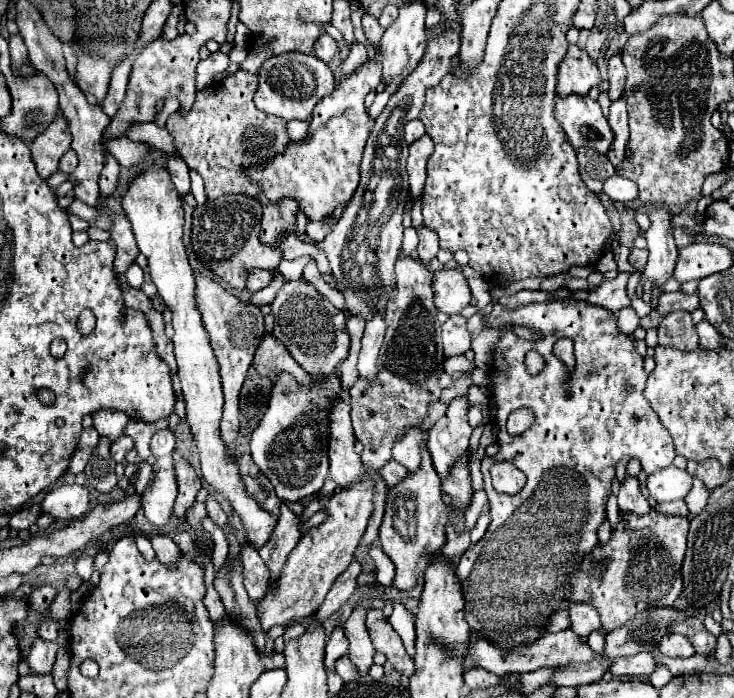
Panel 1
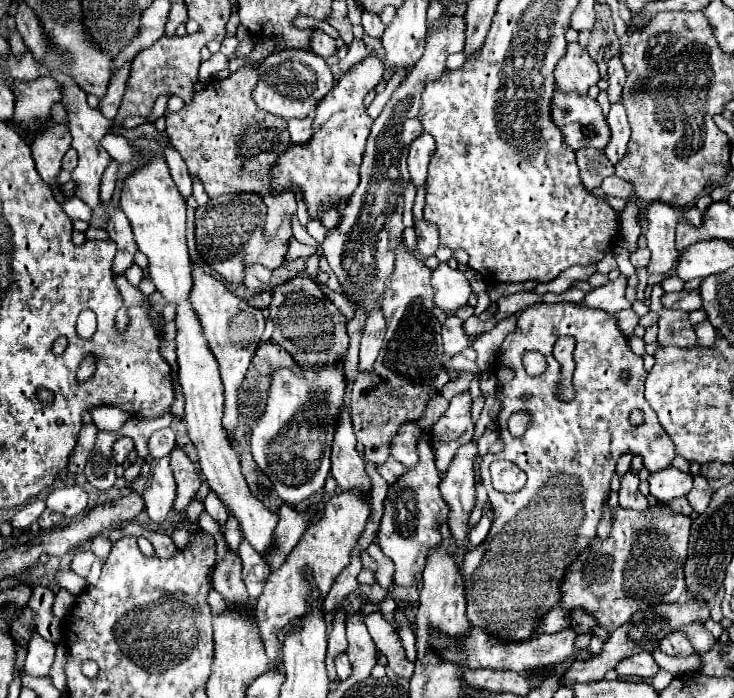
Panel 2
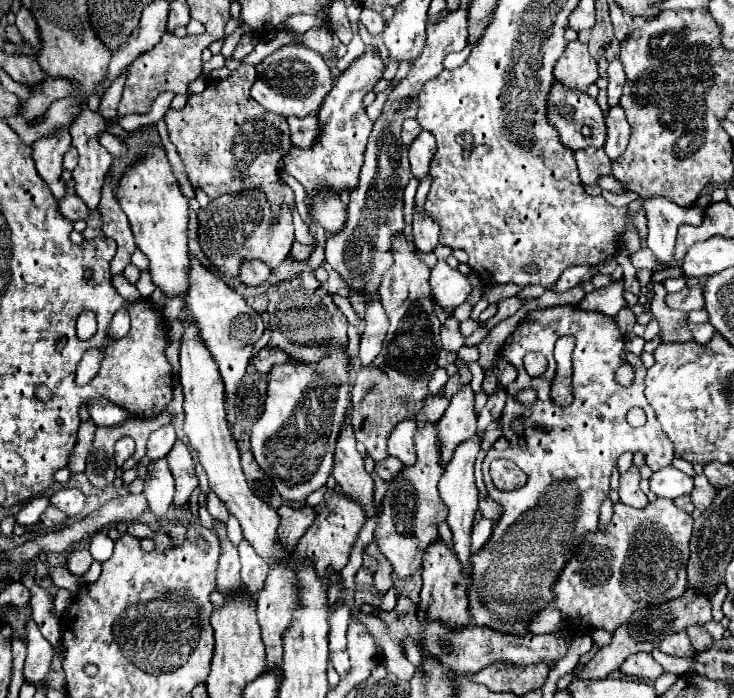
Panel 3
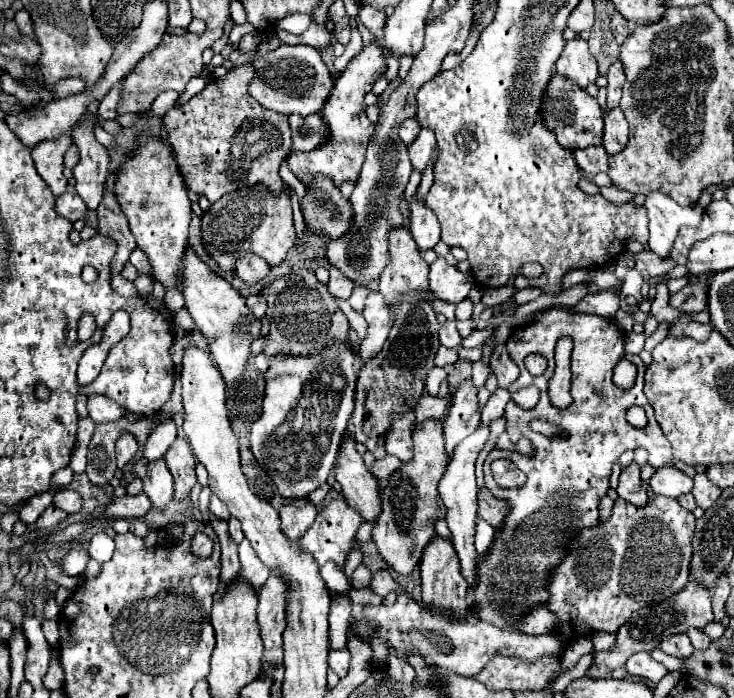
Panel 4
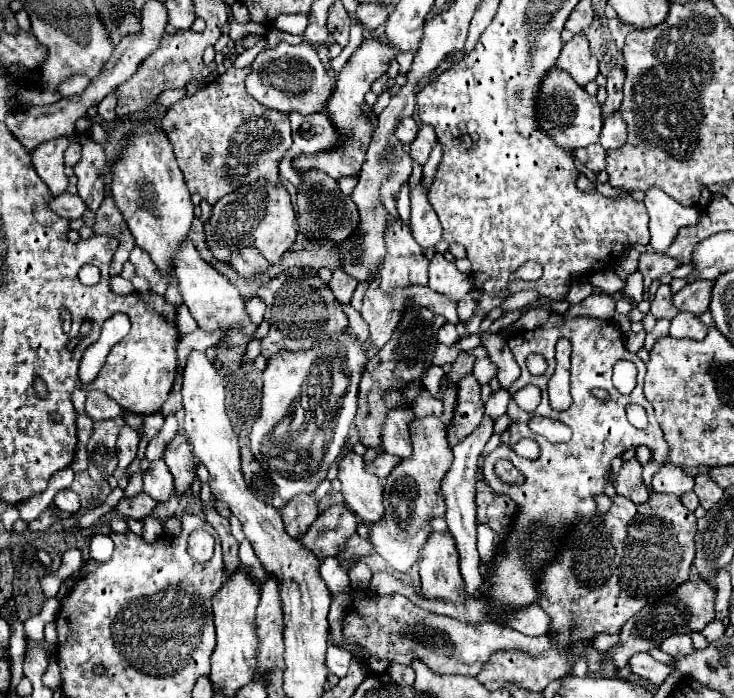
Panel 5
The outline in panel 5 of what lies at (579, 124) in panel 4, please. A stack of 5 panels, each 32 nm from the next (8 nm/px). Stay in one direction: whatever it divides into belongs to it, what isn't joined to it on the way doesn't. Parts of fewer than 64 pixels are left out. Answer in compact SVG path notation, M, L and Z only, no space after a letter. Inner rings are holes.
M550 68L540 84L536 96L536 120L538 128L542 132L548 132L554 138L556 146L564 150L576 150L582 146L596 144L602 130L602 114L596 96L590 96L568 76L568 72L558 68Z

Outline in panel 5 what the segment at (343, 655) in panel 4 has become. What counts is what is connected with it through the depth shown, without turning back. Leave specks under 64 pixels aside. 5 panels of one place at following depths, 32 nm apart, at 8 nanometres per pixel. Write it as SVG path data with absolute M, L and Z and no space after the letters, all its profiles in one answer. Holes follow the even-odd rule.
M328 646L326 650L326 670L338 678L344 678L346 672L348 672L348 666L350 666L350 660L352 656L348 652L344 652L342 648L336 648L336 646Z

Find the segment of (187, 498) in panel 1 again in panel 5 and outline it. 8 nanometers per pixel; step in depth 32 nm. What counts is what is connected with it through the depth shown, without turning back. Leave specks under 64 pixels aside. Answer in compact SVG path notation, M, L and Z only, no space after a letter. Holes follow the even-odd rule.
M176 434L164 454L162 454L164 462L168 464L172 476L174 476L174 484L178 494L182 494L184 490L188 490L194 482L194 464L192 464L192 446L188 444L188 440L182 434Z

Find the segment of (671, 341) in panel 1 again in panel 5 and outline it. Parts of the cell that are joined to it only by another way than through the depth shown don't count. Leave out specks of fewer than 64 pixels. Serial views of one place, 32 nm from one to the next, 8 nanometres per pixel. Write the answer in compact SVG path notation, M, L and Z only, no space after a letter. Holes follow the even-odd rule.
M660 284L654 300L652 300L652 314L656 318L668 318L672 320L678 314L678 308L672 304L672 290L670 284Z

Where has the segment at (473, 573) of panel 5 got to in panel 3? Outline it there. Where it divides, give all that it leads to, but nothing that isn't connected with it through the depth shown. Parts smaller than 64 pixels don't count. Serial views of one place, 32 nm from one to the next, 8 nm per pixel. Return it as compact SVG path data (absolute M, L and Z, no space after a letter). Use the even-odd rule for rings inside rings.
M478 430L476 434L472 434L468 440L464 440L462 444L456 446L452 460L448 462L440 482L438 482L438 490L440 490L440 498L444 500L444 504L448 506L448 526L452 530L452 548L456 552L456 556L462 562L464 574L468 574L468 564L470 564L470 556L472 556L472 544L470 544L470 534L472 534L472 526L474 526L474 514L478 510L478 488L474 484L474 460L480 452L480 444L484 440L486 430Z

